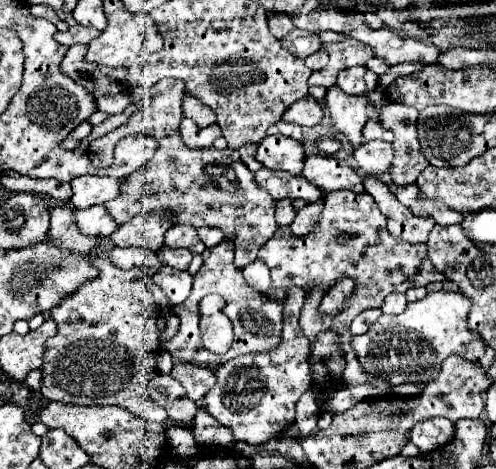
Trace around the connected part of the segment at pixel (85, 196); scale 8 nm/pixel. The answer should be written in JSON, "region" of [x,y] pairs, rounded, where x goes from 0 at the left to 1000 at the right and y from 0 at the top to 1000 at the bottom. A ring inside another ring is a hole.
{"region":[[[159,375],[143,384],[143,397],[143,431],[151,443],[183,443],[196,435],[212,435],[236,422],[244,409],[244,388],[220,375]]]}

